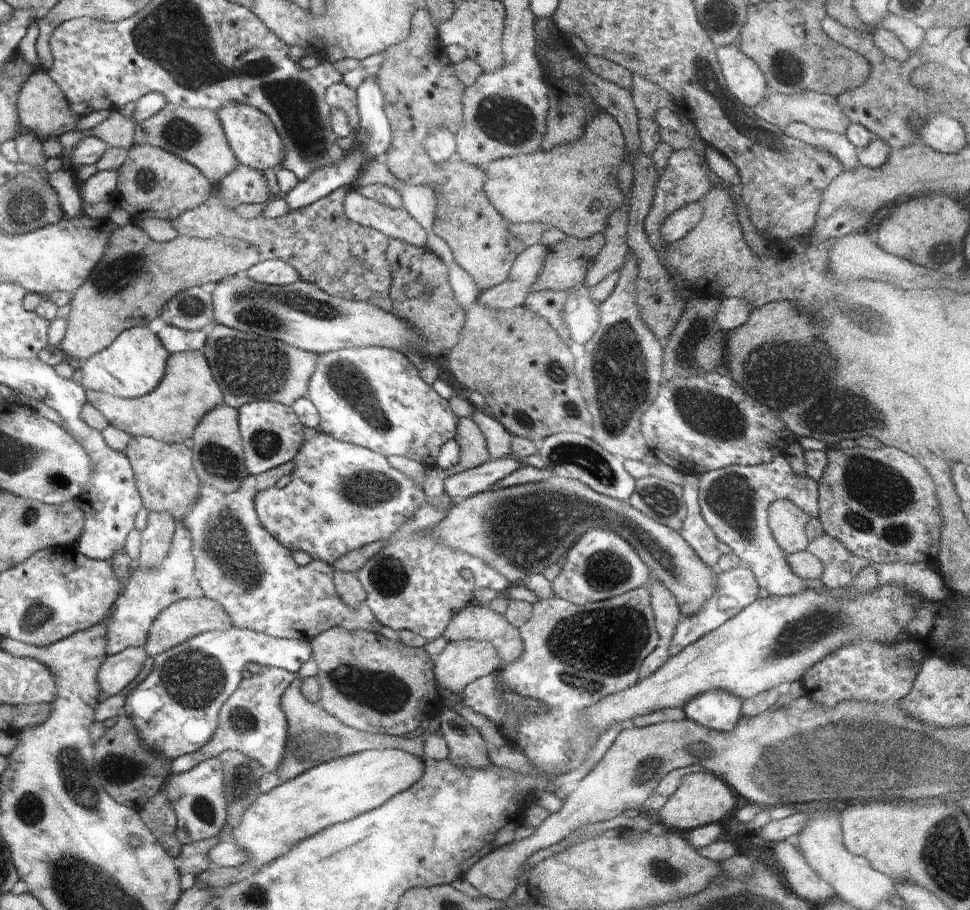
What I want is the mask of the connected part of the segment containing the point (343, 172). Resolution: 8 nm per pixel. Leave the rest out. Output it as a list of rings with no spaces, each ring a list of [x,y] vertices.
[[[369,77],[355,92],[357,95],[357,114],[358,121],[353,133],[355,140],[351,149],[344,151],[343,158],[335,165],[325,165],[311,173],[307,178],[298,180],[296,186],[286,194],[286,201],[289,203],[291,212],[305,208],[315,201],[321,200],[329,193],[340,188],[354,188],[356,179],[362,174],[375,159],[383,159],[388,152],[391,142],[391,130],[389,120],[384,112],[384,98],[381,94],[382,88],[375,82],[374,78]]]

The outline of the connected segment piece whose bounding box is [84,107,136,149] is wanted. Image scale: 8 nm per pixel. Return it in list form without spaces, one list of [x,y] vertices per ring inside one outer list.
[[[128,108],[115,112],[109,119],[98,124],[84,134],[94,136],[103,141],[109,149],[124,148],[130,149],[135,143],[135,126],[132,120],[128,119]]]

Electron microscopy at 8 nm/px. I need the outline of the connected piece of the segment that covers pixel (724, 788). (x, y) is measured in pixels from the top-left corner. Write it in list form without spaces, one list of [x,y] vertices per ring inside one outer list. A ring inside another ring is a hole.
[[[711,773],[686,774],[680,782],[680,787],[668,797],[666,804],[658,812],[662,819],[661,823],[670,830],[684,834],[705,825],[720,823],[732,810],[732,800],[734,800],[732,792],[722,779]]]

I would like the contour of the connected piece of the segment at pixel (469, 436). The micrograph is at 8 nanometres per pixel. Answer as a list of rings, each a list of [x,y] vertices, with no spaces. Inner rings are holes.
[[[460,418],[455,438],[459,445],[459,462],[450,469],[445,469],[447,477],[477,468],[490,460],[486,448],[486,438],[479,432],[478,426],[471,419]]]

